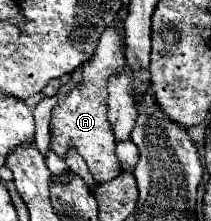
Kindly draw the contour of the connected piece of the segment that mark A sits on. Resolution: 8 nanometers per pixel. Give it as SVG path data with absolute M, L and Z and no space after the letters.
M107 27L99 39L95 55L83 65L83 81L75 87L55 109L51 115L51 149L57 155L65 155L67 147L77 147L79 155L85 159L93 179L97 183L111 181L121 173L121 165L115 157L115 139L111 135L111 125L107 119L107 83L111 75L119 73L126 64L125 55L121 51L123 37L115 31L115 27Z

